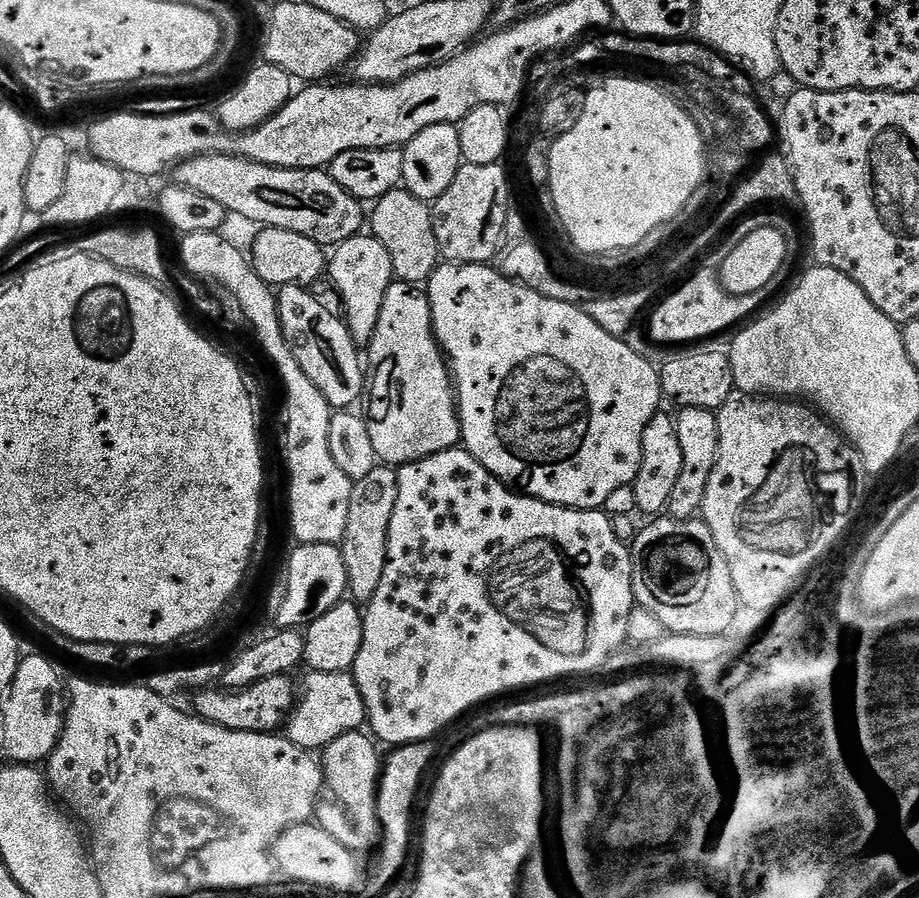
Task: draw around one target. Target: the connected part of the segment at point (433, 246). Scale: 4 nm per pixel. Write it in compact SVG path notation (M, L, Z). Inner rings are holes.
M403 186L390 190L381 200L377 200L371 205L370 232L378 242L382 242L382 246L386 246L386 254L390 254L392 275L396 280L417 286L427 285L428 279L434 274L434 270L439 268L442 263L440 247L434 234L431 207L425 201L419 200L414 194L410 194L407 188Z

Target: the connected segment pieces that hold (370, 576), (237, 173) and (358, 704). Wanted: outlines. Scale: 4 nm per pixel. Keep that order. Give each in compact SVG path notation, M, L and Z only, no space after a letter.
M377 463L370 474L354 481L350 490L350 514L346 517L346 534L339 542L340 553L348 571L348 591L356 602L374 598L374 590L382 582L388 561L390 518L398 502L398 471L391 464Z
M195 156L189 160L184 160L181 164L177 164L174 169L176 175L175 183L182 188L189 188L198 194L206 194L206 198L214 198L214 202L218 202L218 206L222 206L225 213L236 216L241 216L244 220L253 220L256 226L263 226L265 228L281 228L282 230L292 230L297 234L302 234L303 237L310 238L311 241L321 244L323 246L335 246L346 242L352 236L361 235L363 226L366 224L366 208L361 201L353 198L346 190L342 190L342 186L338 186L338 182L334 182L334 178L327 171L317 170L314 168L271 168L265 164L259 164L253 160L244 160L240 156Z
M309 671L307 675L304 684L302 680L296 707L293 708L286 721L286 738L290 742L294 742L294 746L316 754L327 748L330 742L342 738L342 734L361 731L368 719L368 711L366 710L366 702L362 702L362 690L358 690L358 682L352 677L351 672L326 674L325 672Z

